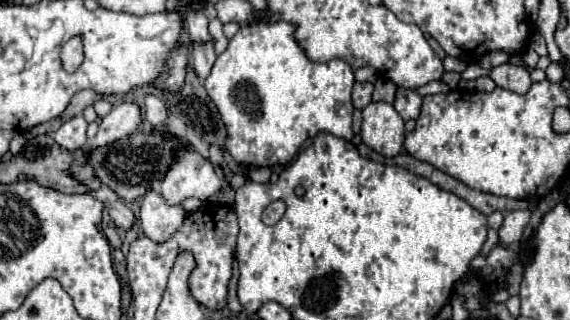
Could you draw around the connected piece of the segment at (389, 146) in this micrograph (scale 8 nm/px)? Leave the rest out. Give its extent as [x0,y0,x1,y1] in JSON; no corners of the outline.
[361,103,405,157]

